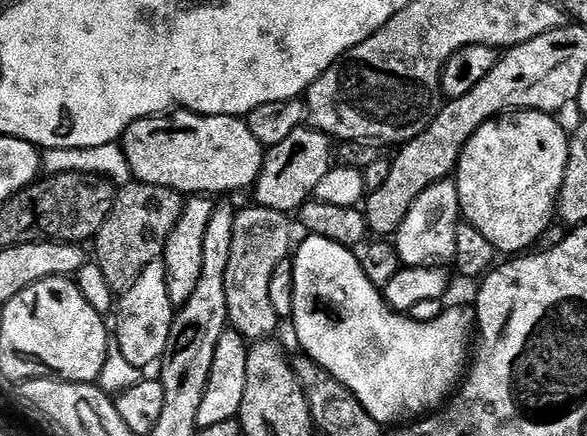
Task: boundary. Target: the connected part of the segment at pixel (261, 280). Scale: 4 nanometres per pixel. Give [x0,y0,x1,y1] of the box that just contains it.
[225,206,291,342]

